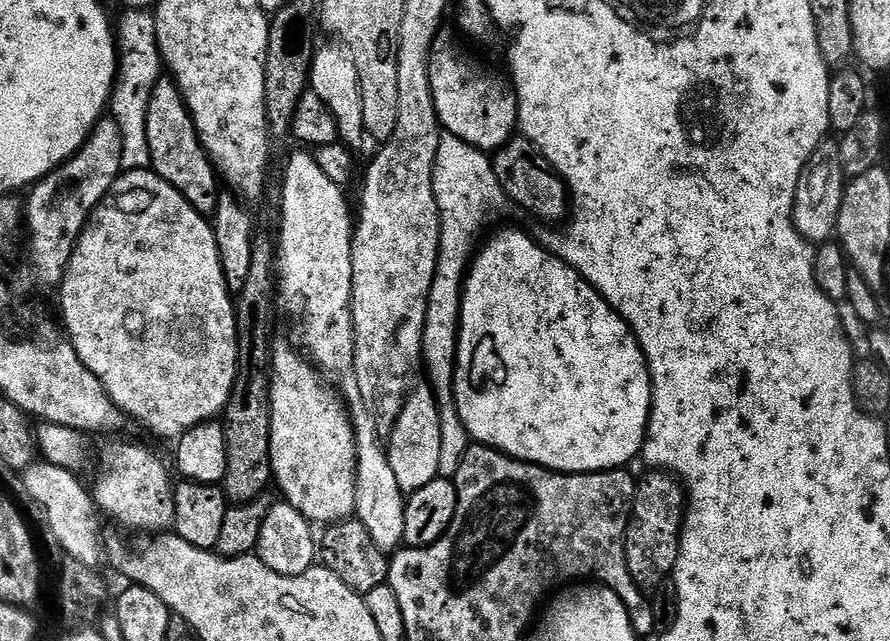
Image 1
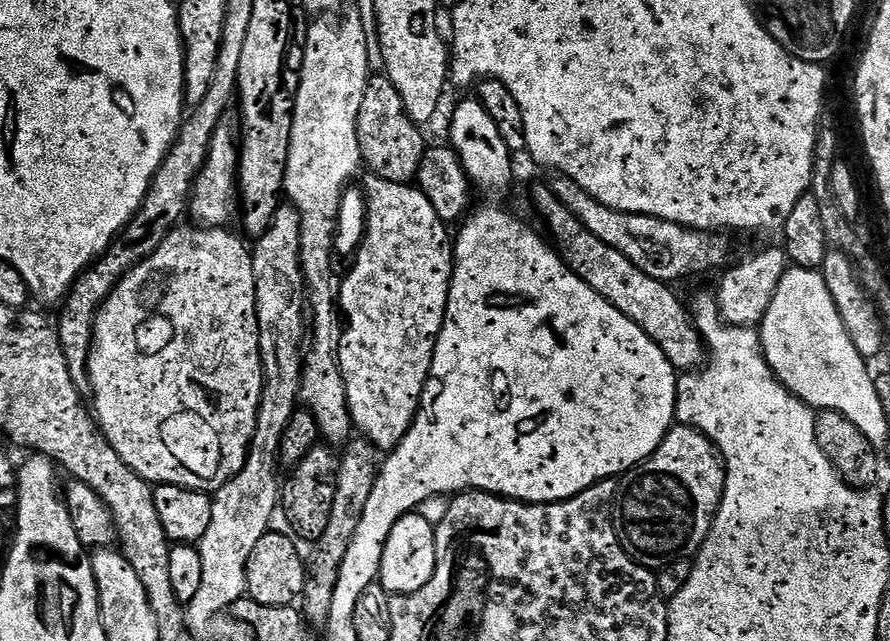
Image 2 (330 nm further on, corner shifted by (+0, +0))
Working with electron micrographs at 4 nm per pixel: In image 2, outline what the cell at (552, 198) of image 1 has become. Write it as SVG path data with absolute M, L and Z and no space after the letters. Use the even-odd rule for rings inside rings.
M547 183L533 186L532 204L536 207L537 214L544 219L549 234L553 236L551 239L569 252L569 256L566 256L568 267L578 273L594 291L602 294L602 298L606 298L610 306L622 310L622 314L626 314L630 322L637 324L658 345L662 354L666 354L673 368L687 374L705 363L704 340L696 329L689 305L680 301L680 296L672 284L664 284L661 280L650 278L645 272L638 270L638 266L634 266L634 262L630 262L626 254L618 254L614 246L606 246L602 238L596 238L577 216L562 204Z

